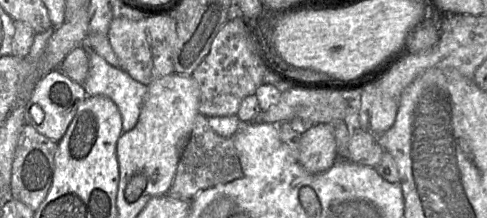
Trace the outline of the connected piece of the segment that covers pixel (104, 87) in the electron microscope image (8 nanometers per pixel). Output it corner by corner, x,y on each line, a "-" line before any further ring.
87,50
88,53
88,73
82,83
87,95
102,95
110,98
117,106
121,119
122,131
131,130
137,123
140,111
147,93
147,86
134,80
121,68
115,68
109,64
104,58
99,56
92,50

